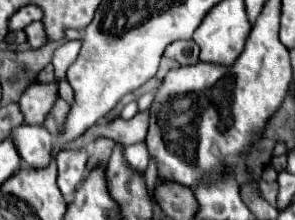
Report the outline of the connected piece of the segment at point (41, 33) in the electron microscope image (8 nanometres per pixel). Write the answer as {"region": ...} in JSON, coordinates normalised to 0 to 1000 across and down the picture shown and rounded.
{"region":[[[139,95],[105,105],[105,114],[85,132],[85,150],[92,150],[92,168],[98,168],[98,205],[105,205],[112,223],[132,223],[132,214],[146,214],[153,195],[166,195],[159,150],[153,150],[153,123],[146,123]]]}

